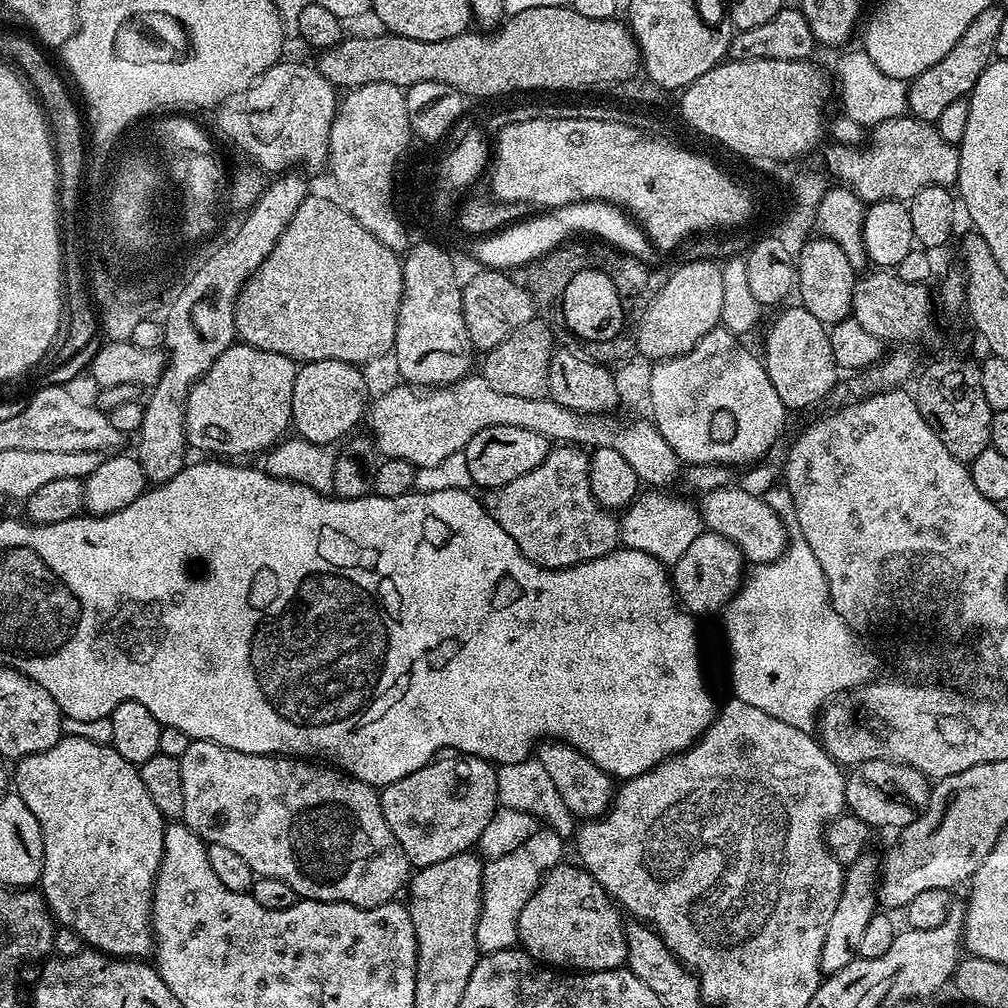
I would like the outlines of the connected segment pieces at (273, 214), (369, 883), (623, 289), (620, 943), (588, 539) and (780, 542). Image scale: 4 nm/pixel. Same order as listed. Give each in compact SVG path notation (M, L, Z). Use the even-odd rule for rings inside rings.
M289 170L277 175L276 180L267 185L264 193L251 208L247 209L244 221L236 228L236 233L225 242L221 248L216 248L200 264L200 269L189 278L184 284L184 289L176 296L176 301L168 308L168 317L163 317L165 340L163 347L166 349L166 363L164 372L158 378L158 382L153 384L146 396L144 404L144 417L142 426L138 433L140 439L140 449L134 452L137 460L140 461L144 471L144 479L149 485L165 484L174 478L186 467L184 455L190 452L188 435L184 429L184 407L188 401L188 392L196 385L198 380L210 370L210 366L226 351L237 339L236 335L236 298L240 294L240 289L245 282L255 274L262 266L262 262L274 250L278 238L283 234L284 227L291 222L298 206L310 195L310 188L306 181L300 177L301 173L296 170Z
M192 740L186 747L186 752L180 756L179 762L182 770L183 823L187 824L190 831L198 833L205 844L227 846L229 850L234 850L234 854L239 854L256 876L278 878L286 882L286 886L291 886L296 891L297 897L305 900L325 900L327 904L353 904L359 908L377 908L379 904L395 901L399 897L396 895L399 892L401 895L405 891L410 880L410 865L402 846L398 846L398 838L390 834L390 826L386 826L386 818L382 818L380 793L373 785L356 780L335 767L325 766L323 763L308 764L312 762L289 755L246 754L242 750L230 750L212 740Z
M572 238L567 242L561 243L559 247L553 249L539 260L527 265L528 280L526 287L532 296L532 301L536 304L539 319L543 320L553 333L560 334L565 331L564 311L562 302L566 294L566 286L574 279L574 274L582 270L602 270L614 282L618 290L620 299L629 313L639 313L652 303L652 299L659 294L666 279L665 273L660 273L659 267L644 264L636 257L628 253L620 252L614 247L592 238L587 242L580 238Z
M561 862L549 870L526 902L526 906L522 906L516 927L519 947L533 960L556 970L601 972L625 967L628 962L628 947L624 933L626 924L625 921L620 921L621 913L617 905L608 895L608 891L586 869L575 863L568 863Z
M579 446L553 447L542 466L534 466L530 474L493 488L483 497L494 522L514 538L530 562L543 568L572 568L602 558L620 544L619 519L601 506L590 490L588 457Z
M729 486L707 493L701 500L704 501L699 501L698 507L704 517L705 529L733 540L745 559L753 565L774 562L788 550L790 532L784 529L785 517L770 510L763 496L746 494L746 490L739 486Z

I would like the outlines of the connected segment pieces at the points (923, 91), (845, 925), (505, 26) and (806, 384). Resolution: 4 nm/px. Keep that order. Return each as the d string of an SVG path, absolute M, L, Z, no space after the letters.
M993 6L982 10L970 26L954 42L954 50L942 58L942 62L934 62L930 70L926 70L920 76L915 76L907 85L908 87L908 107L907 111L918 120L935 122L938 114L950 106L950 102L963 100L972 91L972 87L978 82L982 70L986 70L996 56L996 43L998 42L998 30L1002 27L1002 18L1006 15L1005 9Z
M872 854L859 856L853 864L847 865L844 873L844 885L842 894L838 898L838 906L834 909L834 915L830 918L830 927L826 929L826 938L822 942L822 958L820 959L820 971L824 974L831 974L842 970L842 966L850 966L852 960L858 957L858 946L862 942L862 933L870 918L878 911L878 860Z
M571 5L540 6L509 17L493 32L469 30L453 38L438 42L422 42L389 32L380 36L345 37L334 47L323 49L317 56L319 72L337 88L360 87L374 82L386 82L407 88L418 82L436 81L458 89L465 97L494 98L512 92L530 90L580 90L590 86L613 86L639 75L642 61L640 48L630 28L619 19L592 19L583 17Z
M785 307L785 312L773 322L762 351L764 369L770 374L770 382L774 382L774 390L778 390L778 398L785 409L812 408L819 400L827 401L838 383L828 328L818 322L810 310L795 307Z

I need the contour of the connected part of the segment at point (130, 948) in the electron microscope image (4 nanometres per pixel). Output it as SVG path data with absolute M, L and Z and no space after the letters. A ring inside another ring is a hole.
M61 735L58 743L50 746L50 750L42 750L38 754L23 756L14 764L14 792L30 806L30 814L38 818L38 826L42 826L42 842L44 843L44 869L40 875L39 891L48 903L48 910L53 921L59 927L74 930L81 941L89 949L102 952L106 956L117 958L144 958L153 951L154 937L152 935L152 888L156 885L156 875L164 853L164 830L166 821L163 814L154 806L150 794L146 794L146 786L142 786L142 778L137 765L126 762L122 754L118 754L111 746L90 742L86 738Z

